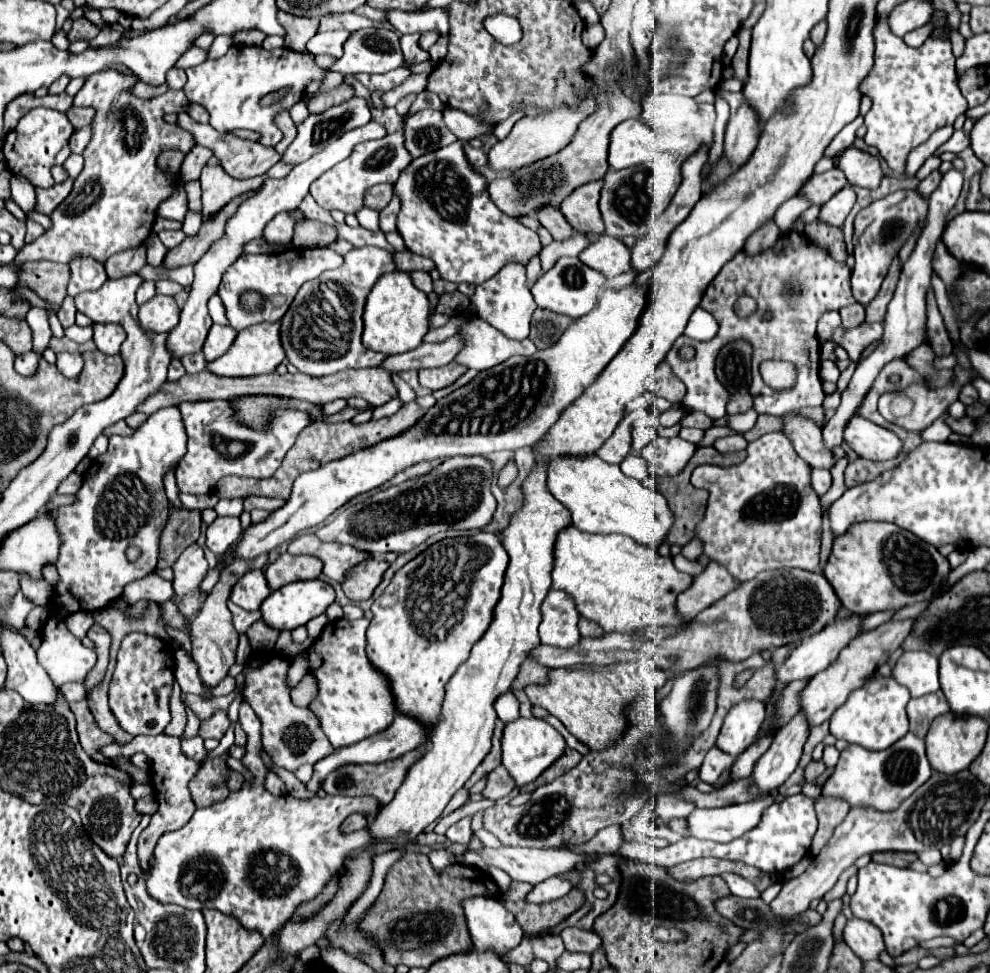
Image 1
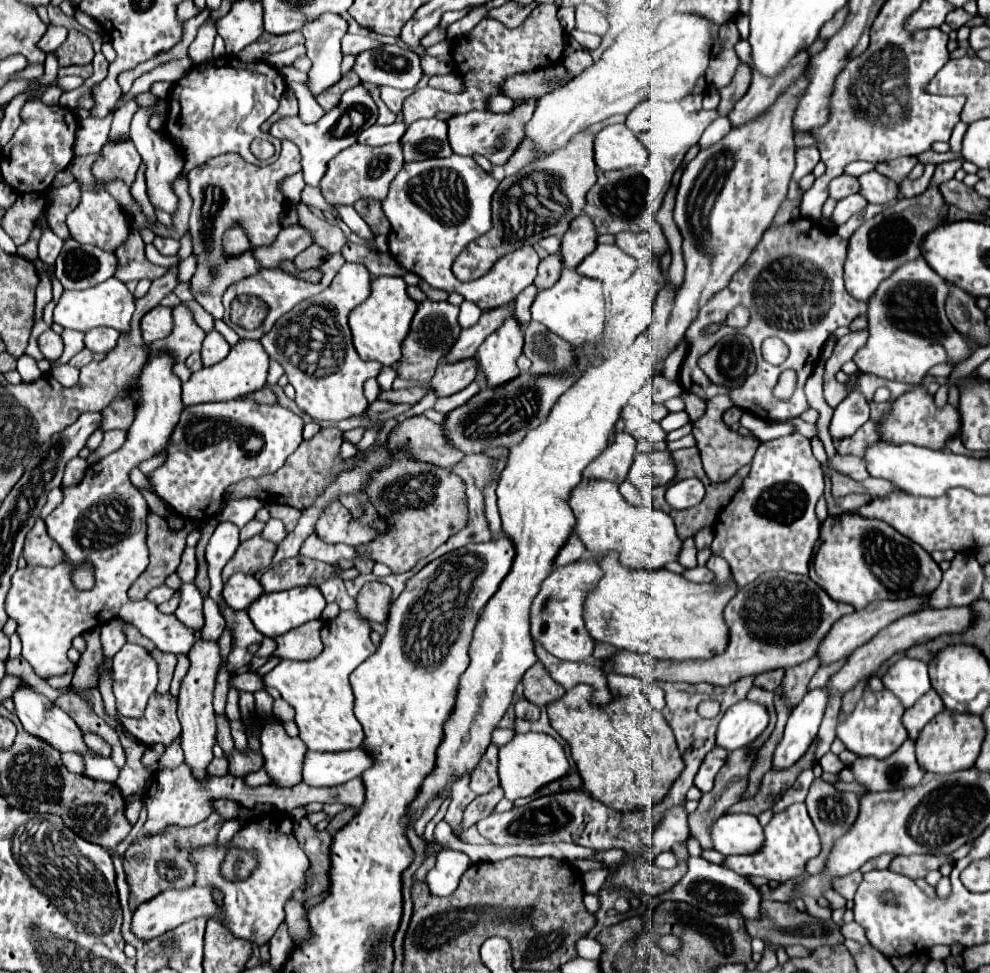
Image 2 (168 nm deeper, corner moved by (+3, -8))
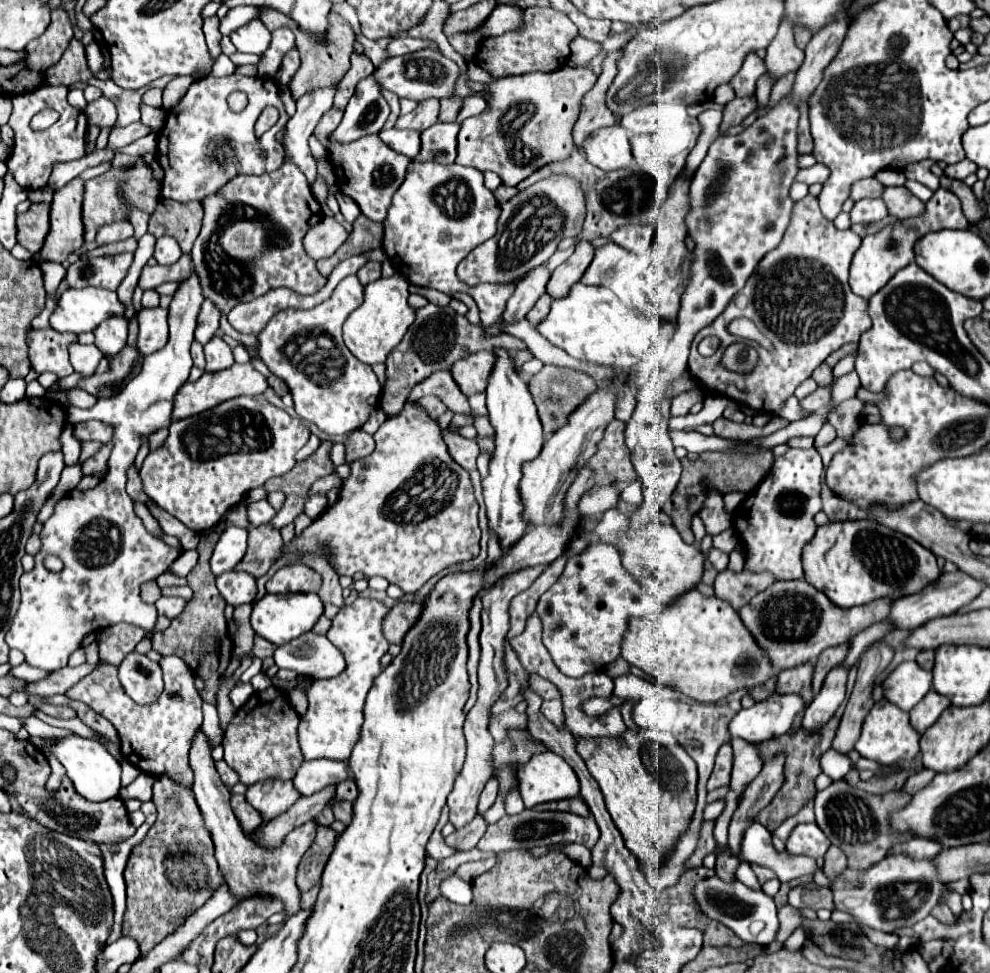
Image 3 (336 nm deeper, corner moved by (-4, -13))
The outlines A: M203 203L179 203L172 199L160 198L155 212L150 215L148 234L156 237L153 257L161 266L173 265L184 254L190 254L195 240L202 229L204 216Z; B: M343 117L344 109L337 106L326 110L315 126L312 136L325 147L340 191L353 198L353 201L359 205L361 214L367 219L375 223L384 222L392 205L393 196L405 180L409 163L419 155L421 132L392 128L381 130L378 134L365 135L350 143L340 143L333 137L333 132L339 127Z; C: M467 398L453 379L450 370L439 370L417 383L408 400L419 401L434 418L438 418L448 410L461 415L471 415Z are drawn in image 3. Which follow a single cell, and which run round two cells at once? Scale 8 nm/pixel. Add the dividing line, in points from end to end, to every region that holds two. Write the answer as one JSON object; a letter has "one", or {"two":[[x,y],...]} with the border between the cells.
{"A":{"two":[[156,238],[161,235],[171,236],[183,254]]},"B":{"two":[[378,134],[386,144],[406,155],[411,160]]},"C":{"two":[[418,400],[426,395],[435,395],[448,409]]}}

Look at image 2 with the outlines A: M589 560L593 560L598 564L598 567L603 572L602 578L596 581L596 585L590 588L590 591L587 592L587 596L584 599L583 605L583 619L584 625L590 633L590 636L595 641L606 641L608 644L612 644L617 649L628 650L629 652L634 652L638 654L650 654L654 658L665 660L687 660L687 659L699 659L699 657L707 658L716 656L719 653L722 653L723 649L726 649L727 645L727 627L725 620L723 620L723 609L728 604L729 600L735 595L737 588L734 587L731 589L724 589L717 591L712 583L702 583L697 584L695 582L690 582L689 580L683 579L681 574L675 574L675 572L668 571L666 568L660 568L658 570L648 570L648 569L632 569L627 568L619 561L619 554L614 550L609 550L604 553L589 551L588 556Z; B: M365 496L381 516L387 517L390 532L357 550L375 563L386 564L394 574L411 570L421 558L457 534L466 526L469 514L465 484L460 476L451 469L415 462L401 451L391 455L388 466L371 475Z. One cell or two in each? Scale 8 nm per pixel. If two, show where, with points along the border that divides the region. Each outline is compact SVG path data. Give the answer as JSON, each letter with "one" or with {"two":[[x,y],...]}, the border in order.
{"A":"one","B":"one"}

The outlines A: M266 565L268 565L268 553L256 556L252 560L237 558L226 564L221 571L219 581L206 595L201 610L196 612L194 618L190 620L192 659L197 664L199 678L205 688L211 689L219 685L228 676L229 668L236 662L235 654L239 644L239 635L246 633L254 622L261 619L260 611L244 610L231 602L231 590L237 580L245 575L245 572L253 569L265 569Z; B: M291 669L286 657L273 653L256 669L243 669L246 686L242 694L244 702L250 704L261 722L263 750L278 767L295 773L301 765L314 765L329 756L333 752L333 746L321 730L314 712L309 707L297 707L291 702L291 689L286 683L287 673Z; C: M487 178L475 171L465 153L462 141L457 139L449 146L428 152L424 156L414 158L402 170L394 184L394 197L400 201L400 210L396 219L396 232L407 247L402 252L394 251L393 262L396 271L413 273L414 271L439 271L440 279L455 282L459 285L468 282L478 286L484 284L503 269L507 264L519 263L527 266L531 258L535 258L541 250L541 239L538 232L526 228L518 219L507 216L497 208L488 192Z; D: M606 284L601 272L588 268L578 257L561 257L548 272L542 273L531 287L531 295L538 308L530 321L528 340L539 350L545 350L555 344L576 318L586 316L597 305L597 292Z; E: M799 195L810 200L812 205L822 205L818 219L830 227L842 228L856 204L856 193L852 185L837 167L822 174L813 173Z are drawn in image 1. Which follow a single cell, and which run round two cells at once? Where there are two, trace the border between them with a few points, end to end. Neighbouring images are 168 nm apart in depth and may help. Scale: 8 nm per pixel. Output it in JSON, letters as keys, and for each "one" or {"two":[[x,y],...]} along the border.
{"A":{"two":[[229,598],[225,602],[226,606],[231,614],[232,625],[240,634]]},"B":"one","C":{"two":[[406,250],[427,257],[435,268]]},"D":{"two":[[538,308],[563,313],[574,320]]},"E":{"two":[[849,185],[847,184],[839,189],[821,204]]}}

